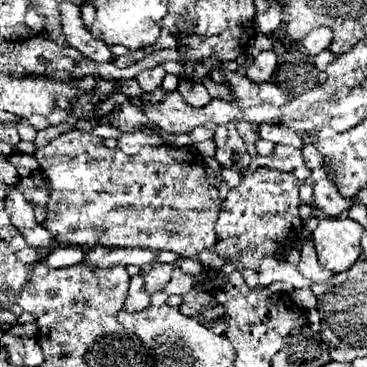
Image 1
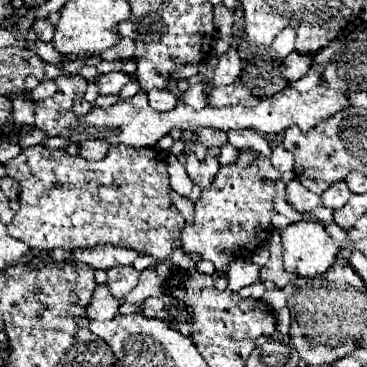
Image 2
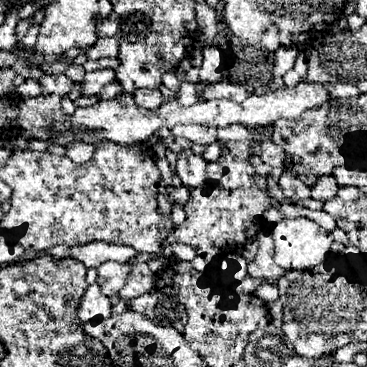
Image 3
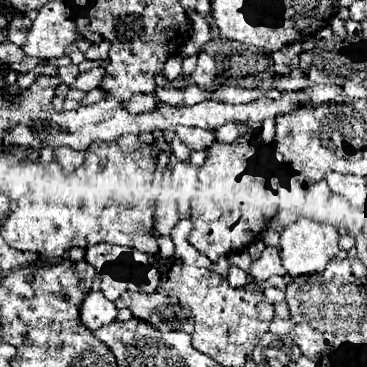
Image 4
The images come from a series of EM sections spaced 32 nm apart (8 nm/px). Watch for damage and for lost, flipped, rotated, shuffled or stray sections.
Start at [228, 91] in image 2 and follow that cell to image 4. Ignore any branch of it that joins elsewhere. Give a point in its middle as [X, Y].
[230, 95]

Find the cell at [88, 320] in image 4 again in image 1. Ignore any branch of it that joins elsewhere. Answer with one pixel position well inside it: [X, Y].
[138, 300]

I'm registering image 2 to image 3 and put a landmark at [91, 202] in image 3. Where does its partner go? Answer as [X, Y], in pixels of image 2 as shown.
[101, 203]

